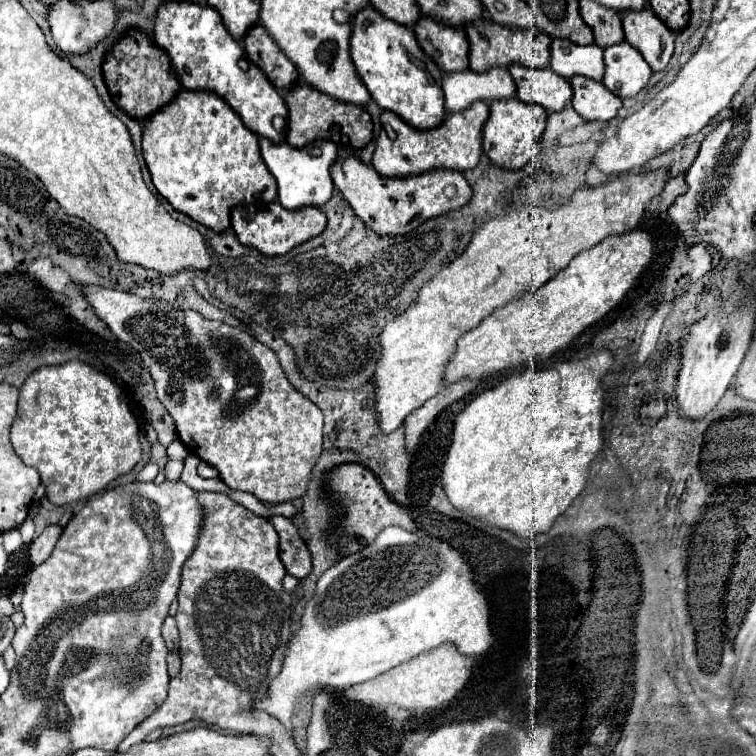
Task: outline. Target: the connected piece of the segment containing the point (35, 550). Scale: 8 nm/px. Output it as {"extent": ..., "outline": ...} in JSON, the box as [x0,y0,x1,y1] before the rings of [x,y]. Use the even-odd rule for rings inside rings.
{"extent":[29,524,63,566],"outline":[[[49,524],[49,526],[41,532],[41,536],[33,540],[33,544],[29,546],[29,560],[31,560],[33,566],[37,566],[37,564],[41,564],[41,562],[47,560],[47,556],[51,554],[55,542],[57,542],[59,536],[61,536],[61,530],[63,530],[63,528],[61,528],[59,524]]]}

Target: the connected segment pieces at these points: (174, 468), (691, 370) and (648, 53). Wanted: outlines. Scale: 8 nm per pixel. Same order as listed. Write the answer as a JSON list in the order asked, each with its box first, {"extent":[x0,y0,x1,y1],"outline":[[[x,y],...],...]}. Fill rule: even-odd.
[{"extent":[163,460,185,482],"outline":[[[167,460],[163,472],[165,472],[165,480],[169,482],[179,482],[181,480],[181,472],[183,472],[185,462],[183,460]]]},{"extent":[677,302,753,418],"outline":[[[735,302],[707,314],[701,322],[693,324],[681,344],[681,370],[677,378],[677,400],[681,414],[687,418],[703,418],[731,386],[739,364],[749,348],[753,330],[753,308],[739,308]]]},{"extent":[623,8,675,72],"outline":[[[647,8],[643,14],[623,14],[625,40],[641,52],[653,72],[663,72],[673,56],[675,34]]]}]

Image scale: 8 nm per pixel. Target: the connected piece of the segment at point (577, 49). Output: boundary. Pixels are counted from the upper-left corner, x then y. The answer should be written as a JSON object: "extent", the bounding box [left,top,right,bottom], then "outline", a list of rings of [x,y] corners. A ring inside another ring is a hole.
{"extent":[549,40,605,82],"outline":[[[553,40],[549,68],[565,80],[571,80],[573,76],[585,76],[601,82],[605,76],[603,50],[599,50],[595,44],[579,46],[567,40]]]}

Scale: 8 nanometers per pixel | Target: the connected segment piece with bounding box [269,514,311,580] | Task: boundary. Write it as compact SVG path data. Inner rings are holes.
M271 516L269 518L273 528L277 530L279 534L279 556L281 556L281 562L283 566L287 568L289 574L293 574L295 578L303 580L309 572L311 572L311 554L305 546L305 542L301 540L297 528L293 526L293 522L285 516Z

